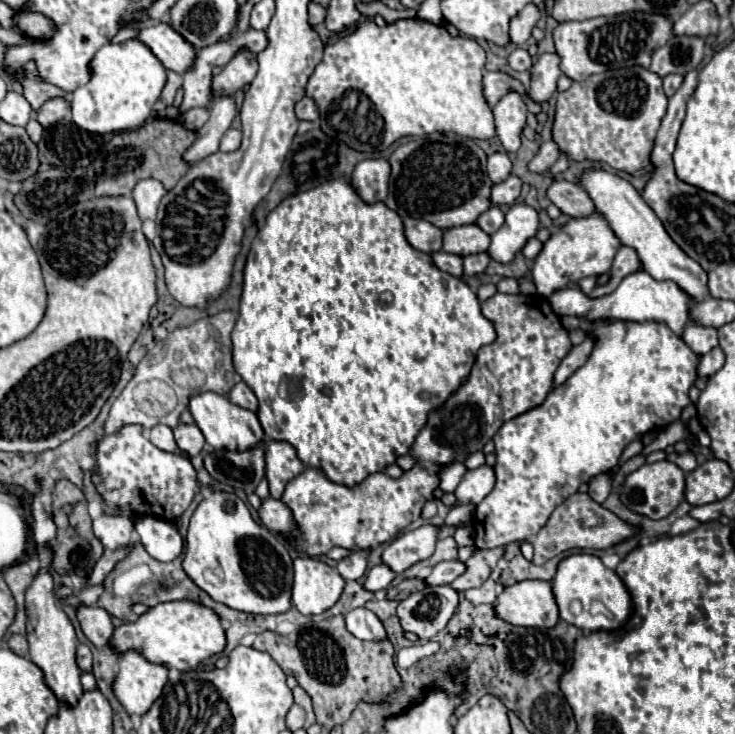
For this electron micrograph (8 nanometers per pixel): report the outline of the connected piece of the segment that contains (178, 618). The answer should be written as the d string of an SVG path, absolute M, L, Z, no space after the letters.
M173 601L149 607L137 621L125 621L115 627L109 641L115 653L137 651L147 661L165 665L177 671L189 671L201 661L217 655L225 649L225 629L219 623L219 615L193 601Z

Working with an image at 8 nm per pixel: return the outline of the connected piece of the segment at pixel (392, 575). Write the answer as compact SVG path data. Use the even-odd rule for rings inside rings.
M379 563L375 567L369 569L367 577L365 577L365 589L369 591L379 591L379 589L385 589L389 587L399 575L393 571L393 569L387 569L387 565Z

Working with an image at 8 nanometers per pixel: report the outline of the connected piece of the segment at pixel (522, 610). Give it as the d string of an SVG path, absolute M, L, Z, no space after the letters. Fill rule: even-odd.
M519 581L497 597L495 615L511 625L553 627L559 621L559 609L549 581Z

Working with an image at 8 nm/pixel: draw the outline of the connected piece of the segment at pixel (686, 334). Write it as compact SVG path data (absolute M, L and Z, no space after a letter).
M689 321L687 327L685 327L685 331L683 331L683 341L687 343L687 347L693 353L705 355L713 347L717 347L717 329L703 327L703 325L697 325L697 323Z

